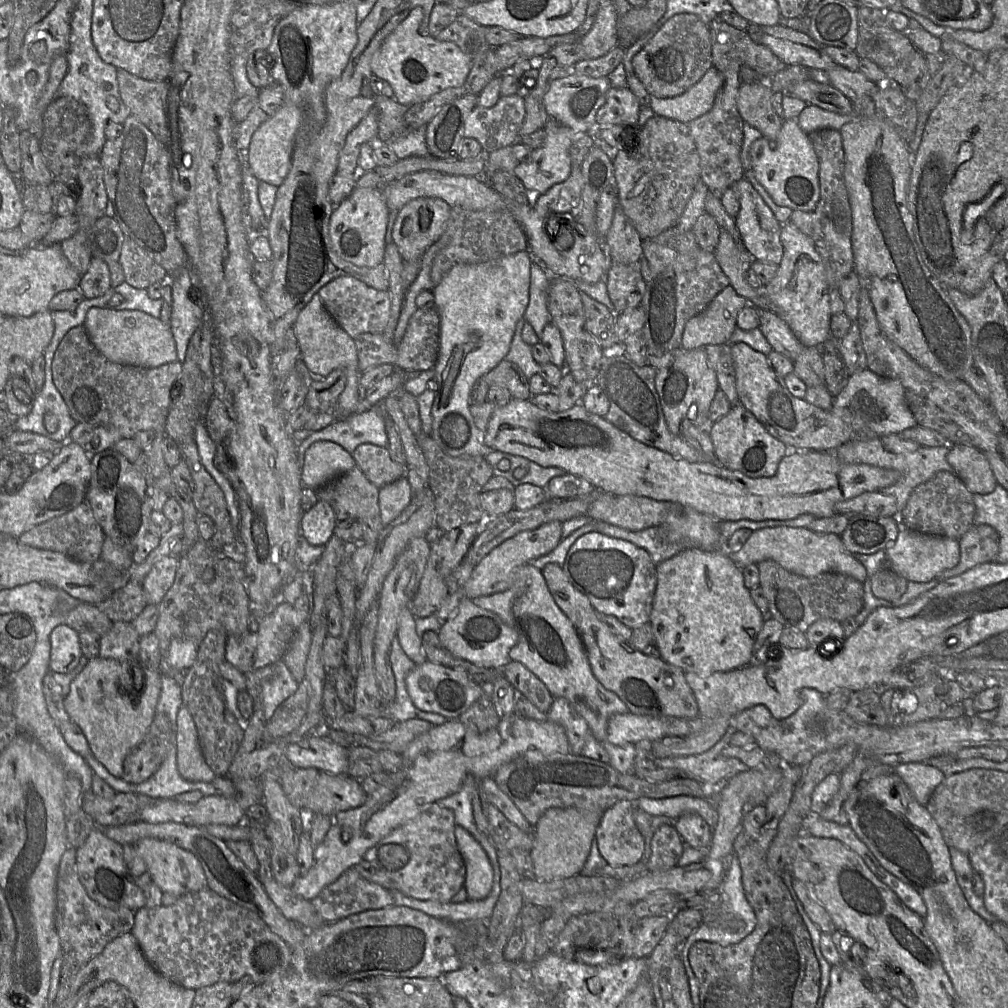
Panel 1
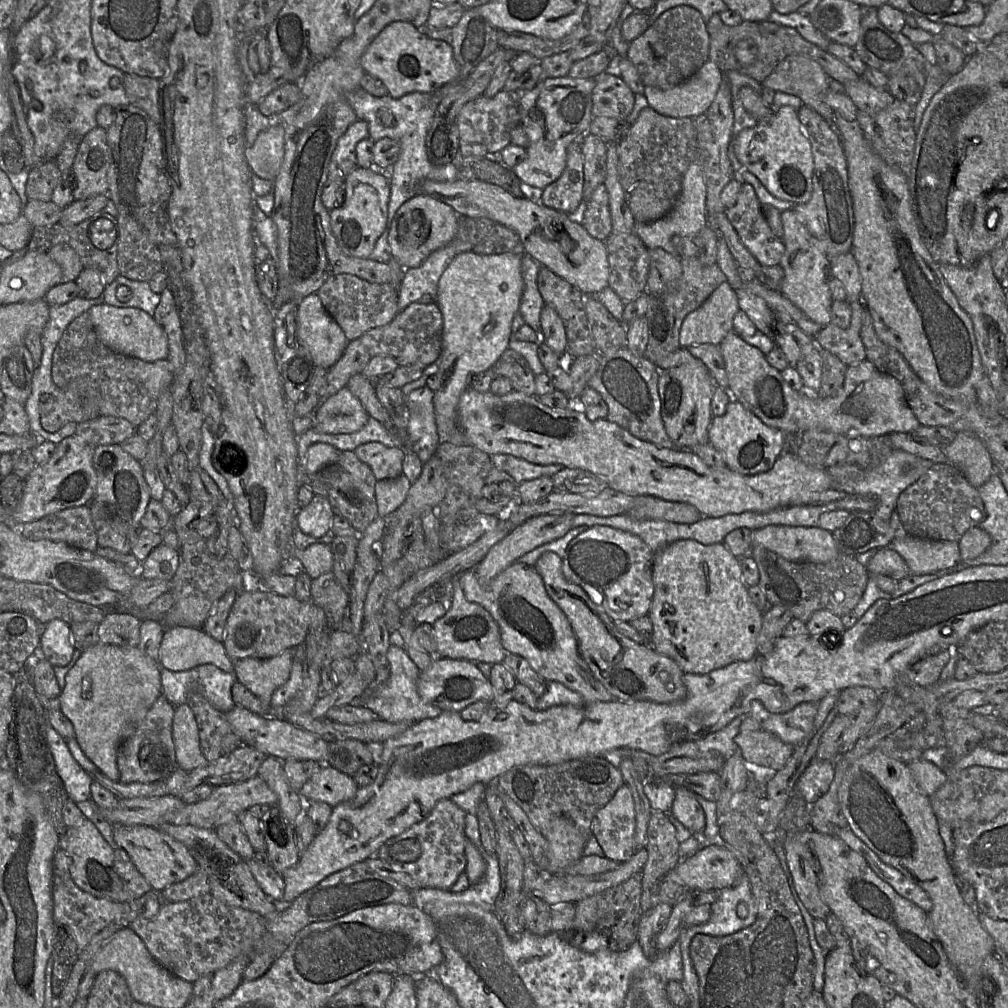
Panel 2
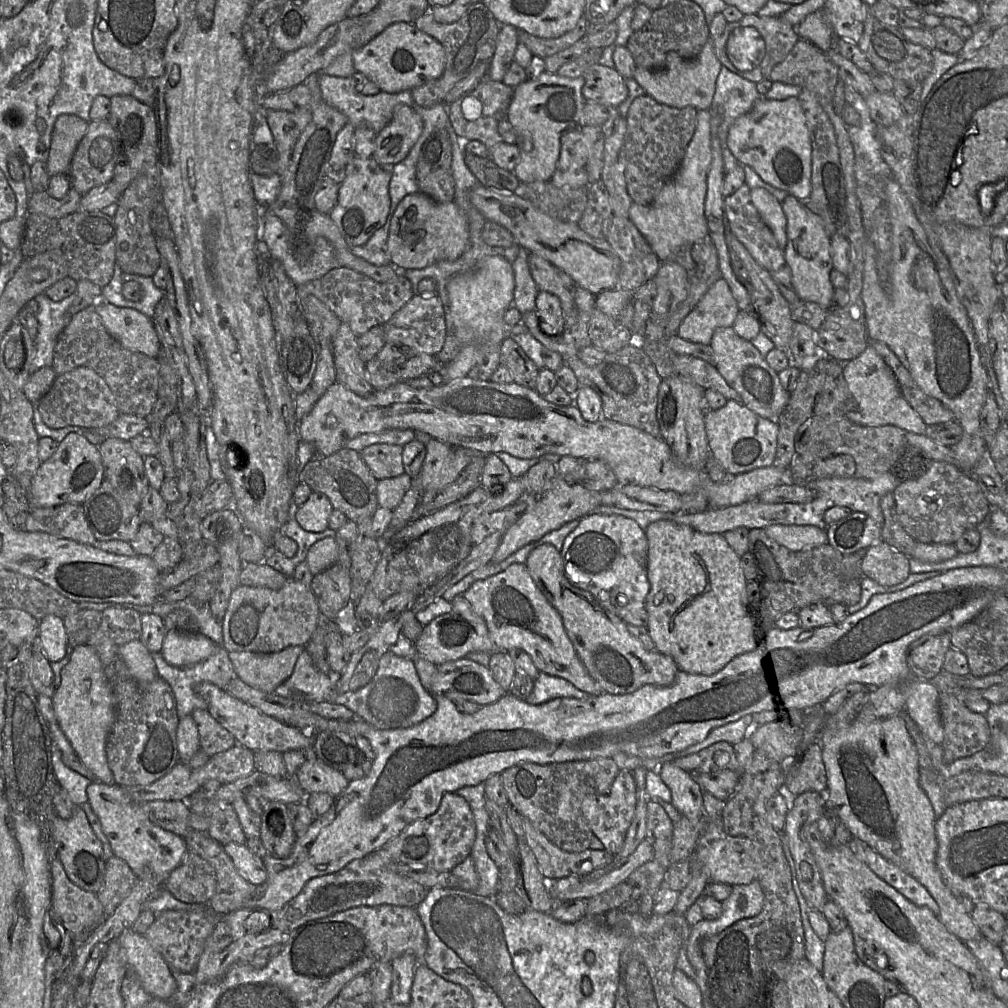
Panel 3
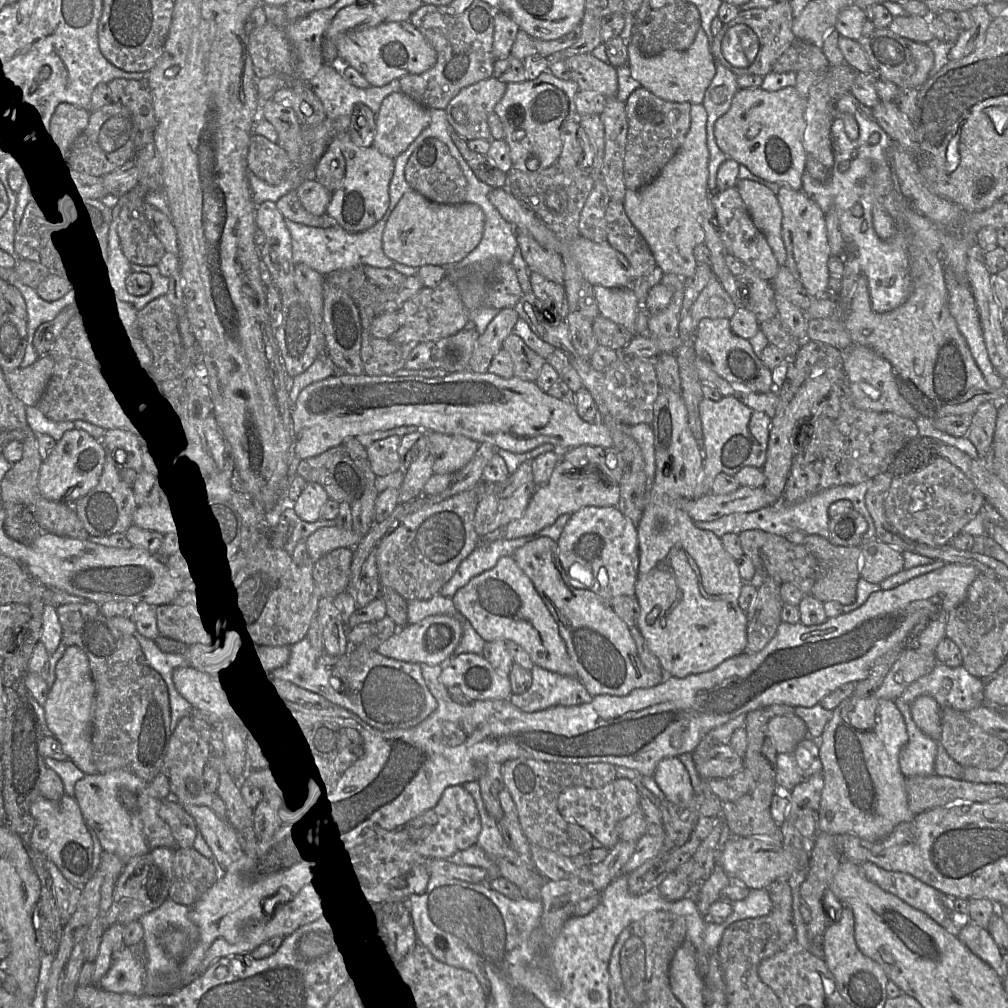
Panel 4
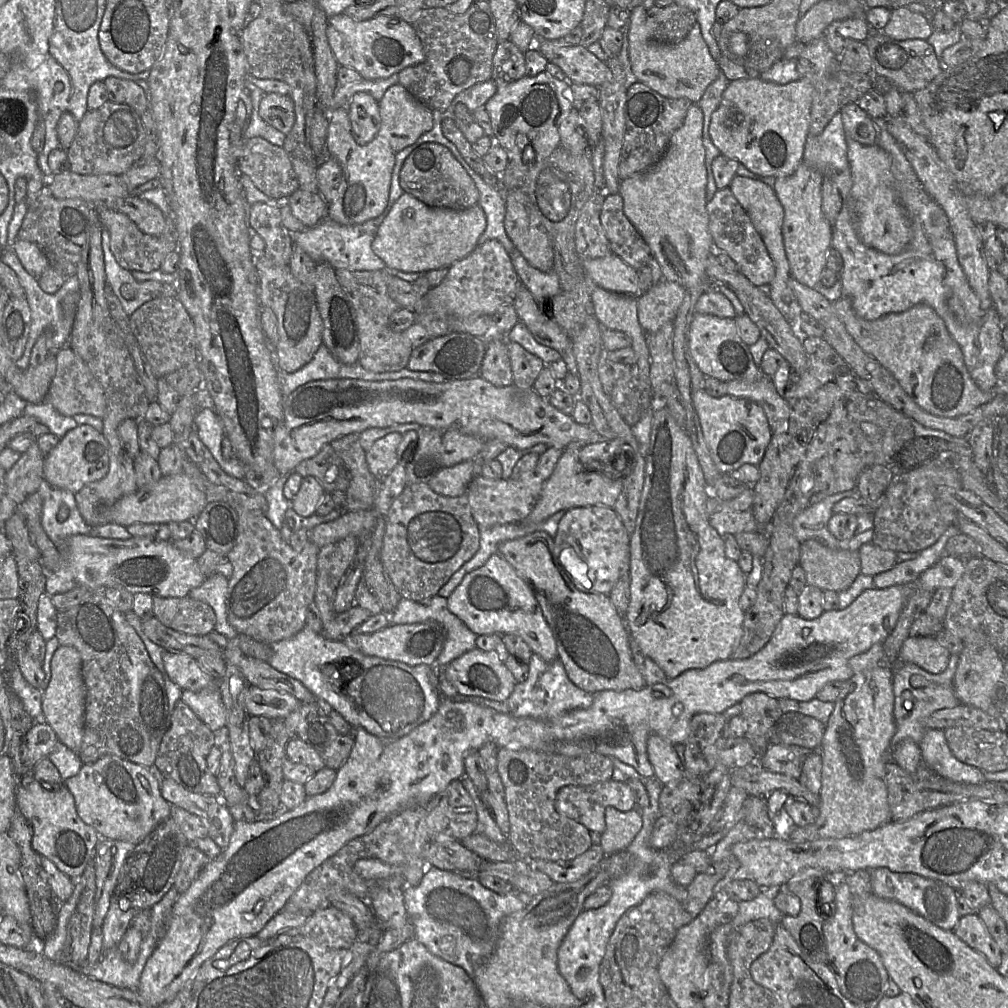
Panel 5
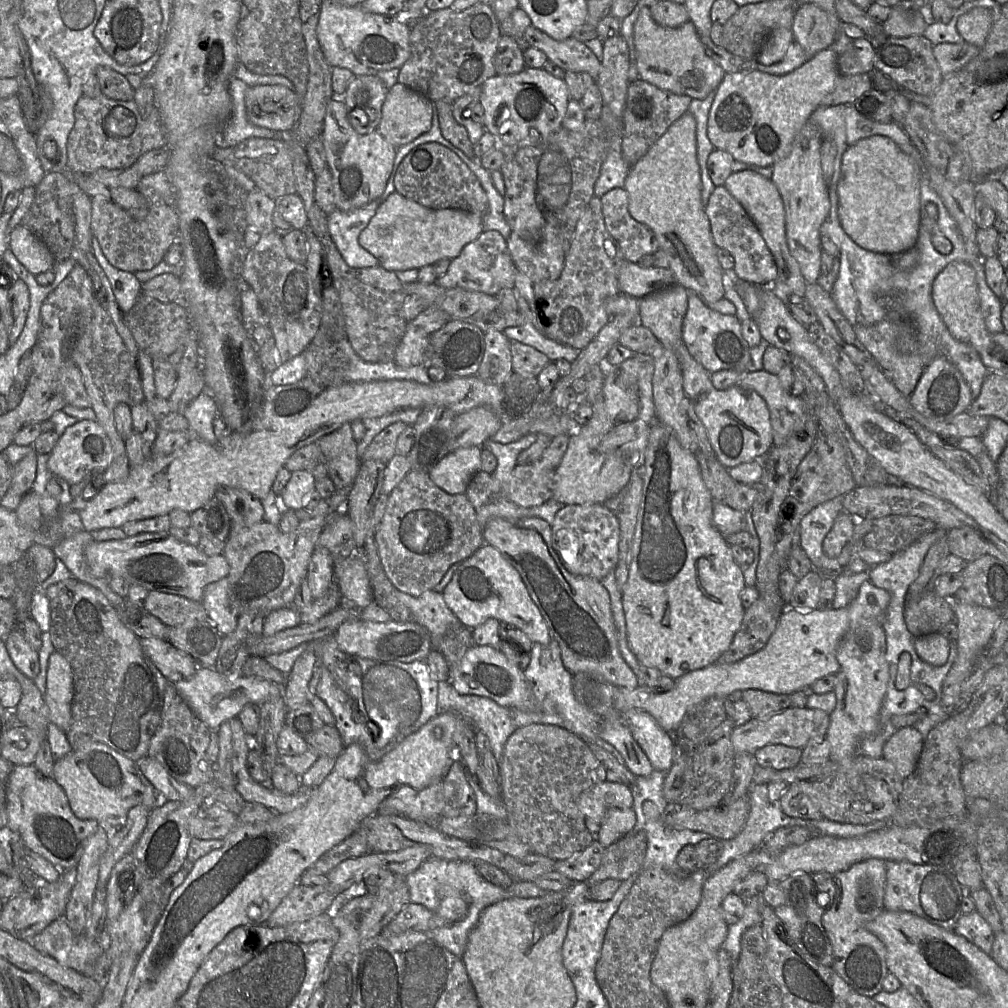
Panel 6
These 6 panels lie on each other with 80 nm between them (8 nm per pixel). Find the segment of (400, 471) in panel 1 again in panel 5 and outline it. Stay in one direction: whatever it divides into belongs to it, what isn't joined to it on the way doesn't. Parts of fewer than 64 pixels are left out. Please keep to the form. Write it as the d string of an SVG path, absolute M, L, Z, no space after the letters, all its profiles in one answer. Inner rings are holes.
M390 433L376 440L366 451L366 461L370 472L376 479L386 477L399 463L397 447L403 434Z

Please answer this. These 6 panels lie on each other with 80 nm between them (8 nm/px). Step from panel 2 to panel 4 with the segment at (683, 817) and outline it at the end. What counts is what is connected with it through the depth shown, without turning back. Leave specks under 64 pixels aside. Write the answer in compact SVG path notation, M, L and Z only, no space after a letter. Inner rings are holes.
M678 756L662 758L653 776L665 797L675 804L686 804L695 796L689 772Z

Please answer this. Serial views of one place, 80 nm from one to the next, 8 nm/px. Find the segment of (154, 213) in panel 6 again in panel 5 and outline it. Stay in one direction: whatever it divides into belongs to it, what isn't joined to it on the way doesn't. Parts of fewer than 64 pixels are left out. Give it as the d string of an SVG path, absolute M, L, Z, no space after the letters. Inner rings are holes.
M96 207L102 228L110 233L110 249L117 263L129 271L152 272L160 268L167 253L178 249L178 235L172 216L166 218L166 228L161 236L143 233L126 215L106 207Z

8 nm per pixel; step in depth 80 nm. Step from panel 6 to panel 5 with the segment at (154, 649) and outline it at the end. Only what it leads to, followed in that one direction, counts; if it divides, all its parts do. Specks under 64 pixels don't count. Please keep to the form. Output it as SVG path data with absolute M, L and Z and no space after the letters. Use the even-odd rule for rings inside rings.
M163 651L163 663L171 681L181 690L200 691L216 681L188 655Z

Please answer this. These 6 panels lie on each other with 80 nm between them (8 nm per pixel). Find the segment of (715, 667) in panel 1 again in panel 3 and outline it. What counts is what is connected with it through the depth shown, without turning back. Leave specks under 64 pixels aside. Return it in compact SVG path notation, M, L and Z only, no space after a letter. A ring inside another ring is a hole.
M670 520L652 522L644 530L648 542L647 577L649 593L644 602L647 630L655 650L670 656L679 671L711 675L734 657L755 647L754 611L745 602L746 580L738 557L722 534L701 533Z

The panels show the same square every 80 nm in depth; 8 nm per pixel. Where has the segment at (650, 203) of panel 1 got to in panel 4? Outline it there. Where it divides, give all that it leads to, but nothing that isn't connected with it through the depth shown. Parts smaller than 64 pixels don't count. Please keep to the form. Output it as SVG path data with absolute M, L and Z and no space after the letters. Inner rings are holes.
M640 86L626 102L628 119L623 179L628 190L640 190L649 185L682 146L691 125L689 102L663 100Z

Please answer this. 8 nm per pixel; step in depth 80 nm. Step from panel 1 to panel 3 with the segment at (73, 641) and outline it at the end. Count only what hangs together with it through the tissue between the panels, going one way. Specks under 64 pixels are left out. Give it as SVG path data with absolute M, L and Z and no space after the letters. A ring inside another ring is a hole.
M47 615L39 621L39 647L49 662L57 662L66 655L68 645L63 619Z

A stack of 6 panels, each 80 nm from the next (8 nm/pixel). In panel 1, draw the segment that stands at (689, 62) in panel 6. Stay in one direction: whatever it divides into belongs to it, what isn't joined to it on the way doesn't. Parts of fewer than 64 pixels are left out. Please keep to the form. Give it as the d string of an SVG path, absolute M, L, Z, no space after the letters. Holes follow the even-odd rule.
M712 66L697 83L680 95L670 98L650 95L650 107L655 115L689 123L712 108L720 86L721 72Z

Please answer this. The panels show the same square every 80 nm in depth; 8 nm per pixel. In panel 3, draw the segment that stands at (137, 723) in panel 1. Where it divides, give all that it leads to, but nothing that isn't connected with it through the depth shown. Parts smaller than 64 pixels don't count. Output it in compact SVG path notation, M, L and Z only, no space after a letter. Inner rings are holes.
M140 639L120 645L118 652L126 664L129 674L138 683L148 684L159 677L151 653L145 648ZM88 645L74 647L69 662L61 670L61 683L51 698L60 729L82 763L105 784L115 783L106 755L106 741L115 720L115 705L102 662Z

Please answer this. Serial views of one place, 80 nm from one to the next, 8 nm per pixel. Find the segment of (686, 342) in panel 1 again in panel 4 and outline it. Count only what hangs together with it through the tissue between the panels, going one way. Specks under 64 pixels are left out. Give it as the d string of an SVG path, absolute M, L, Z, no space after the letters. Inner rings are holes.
M714 275L697 297L690 313L680 320L678 325L679 337L692 340L701 320L706 318L730 320L737 309L737 305Z

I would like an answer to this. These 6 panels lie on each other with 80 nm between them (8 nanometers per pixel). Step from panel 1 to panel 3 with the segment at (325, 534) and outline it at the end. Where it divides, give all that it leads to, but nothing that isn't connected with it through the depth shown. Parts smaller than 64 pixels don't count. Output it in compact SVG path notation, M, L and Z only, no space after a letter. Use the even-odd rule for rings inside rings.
M312 491L309 498L295 511L295 518L302 529L309 532L323 532L328 527L333 507L328 497Z

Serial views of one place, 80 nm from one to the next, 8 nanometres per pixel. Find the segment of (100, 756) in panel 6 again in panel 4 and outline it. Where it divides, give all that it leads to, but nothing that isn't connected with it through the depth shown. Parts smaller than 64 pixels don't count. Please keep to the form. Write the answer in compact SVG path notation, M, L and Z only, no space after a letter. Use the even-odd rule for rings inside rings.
M126 770L86 774L75 784L75 799L86 825L92 828L103 849L125 863L159 847L179 848L168 824L159 816L161 799L148 794L145 782Z

